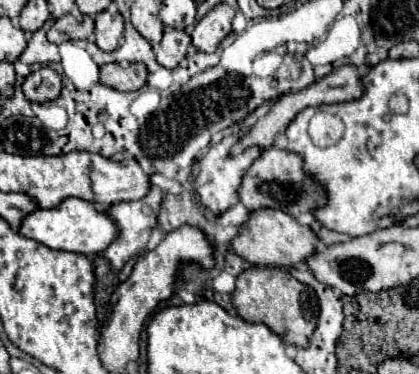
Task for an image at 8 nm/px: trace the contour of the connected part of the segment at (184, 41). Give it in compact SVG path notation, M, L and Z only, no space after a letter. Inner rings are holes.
M165 27L161 43L155 47L157 63L167 69L175 69L179 65L179 61L187 55L189 45L191 45L191 37L185 31Z

